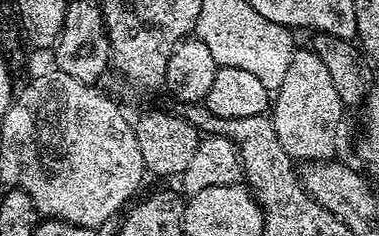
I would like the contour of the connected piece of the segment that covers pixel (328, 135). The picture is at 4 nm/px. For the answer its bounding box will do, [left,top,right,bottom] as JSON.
[269,48,345,163]

